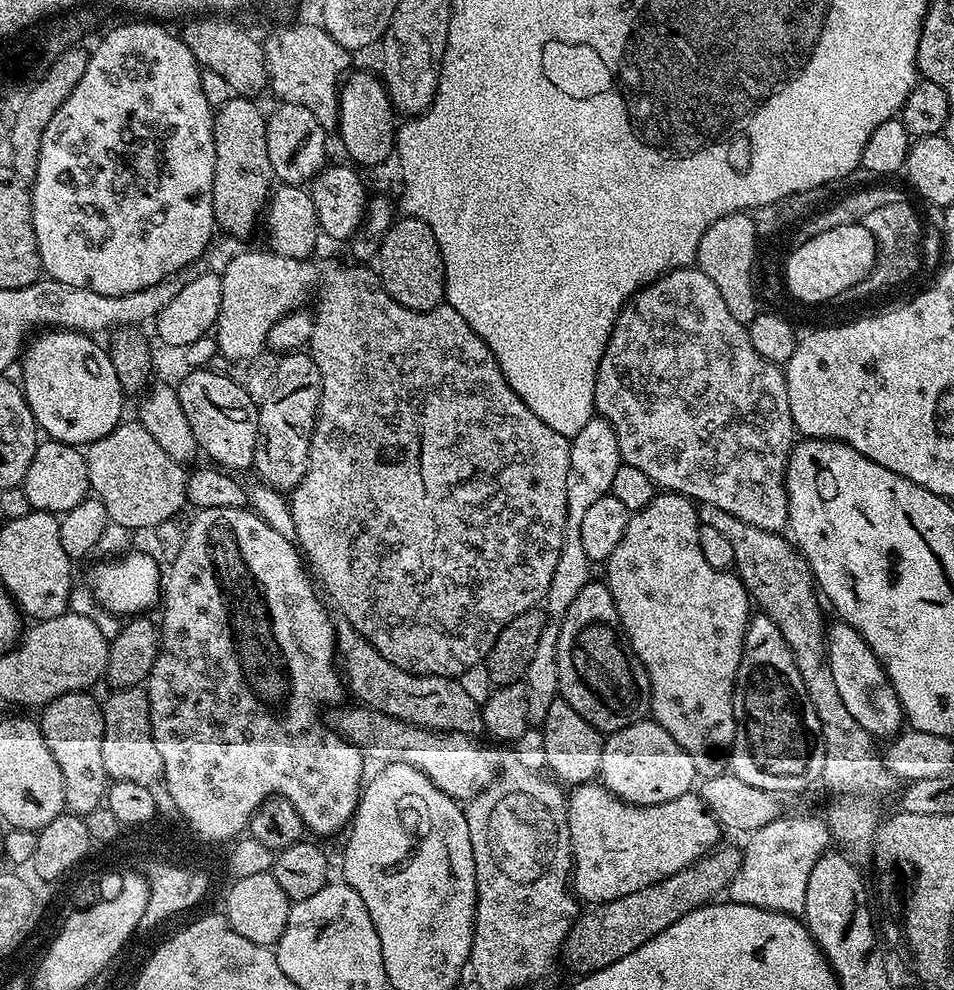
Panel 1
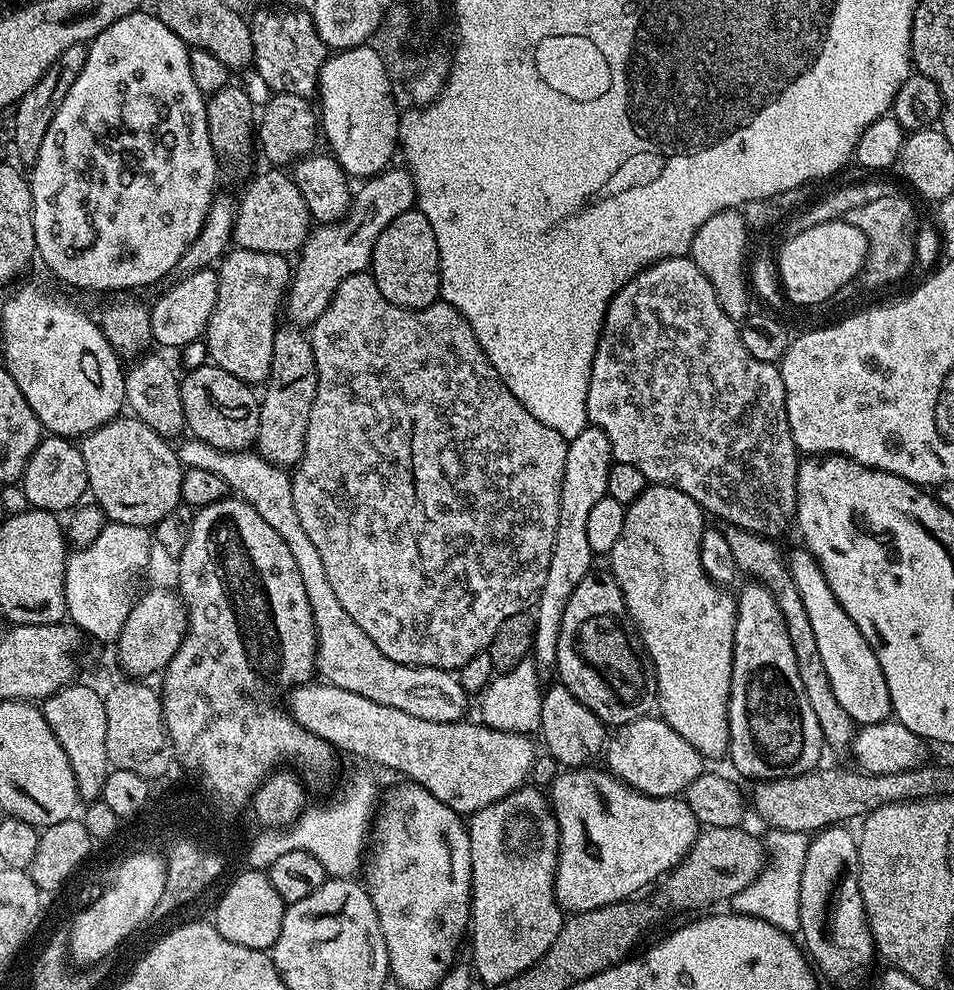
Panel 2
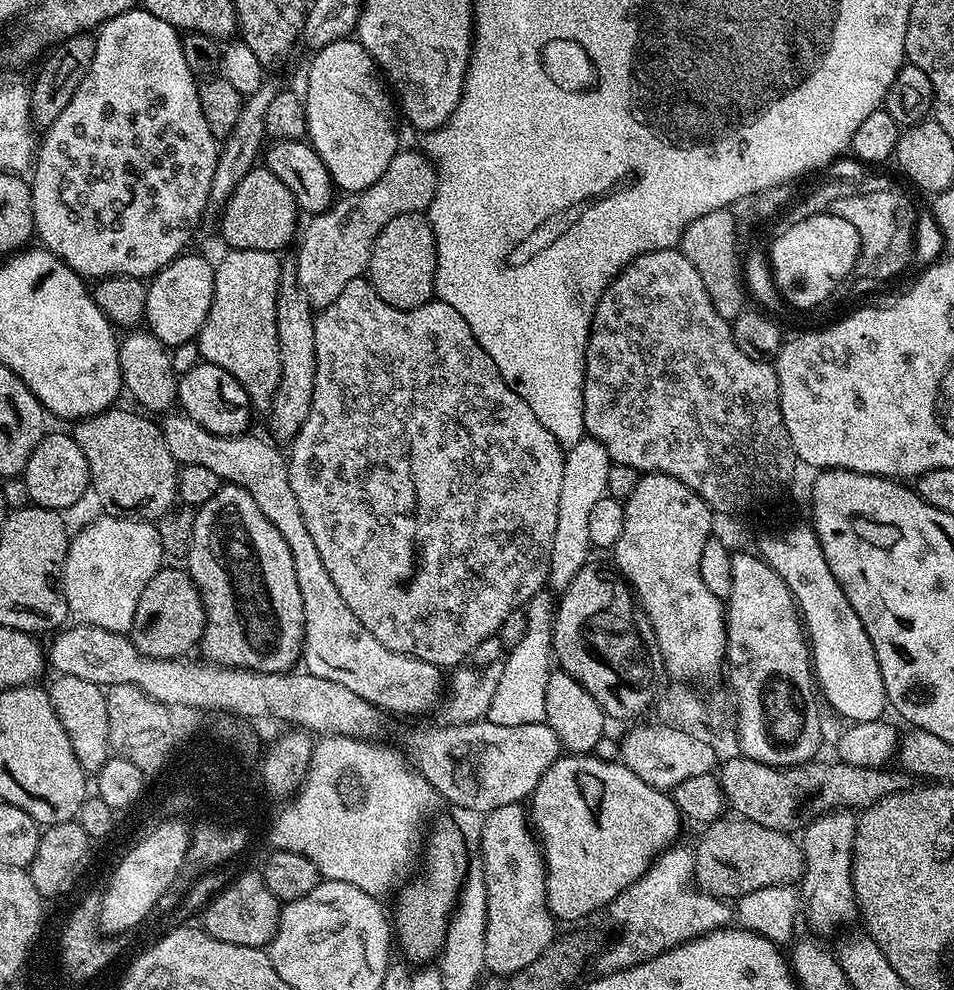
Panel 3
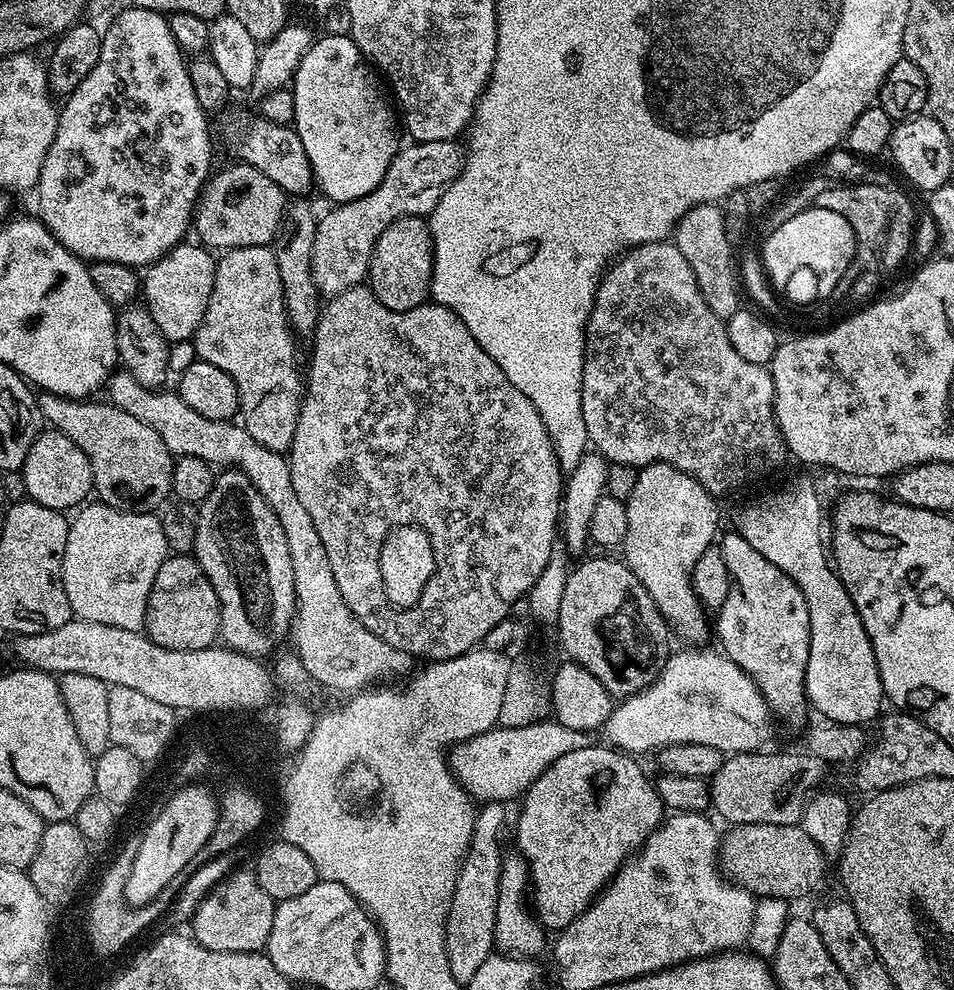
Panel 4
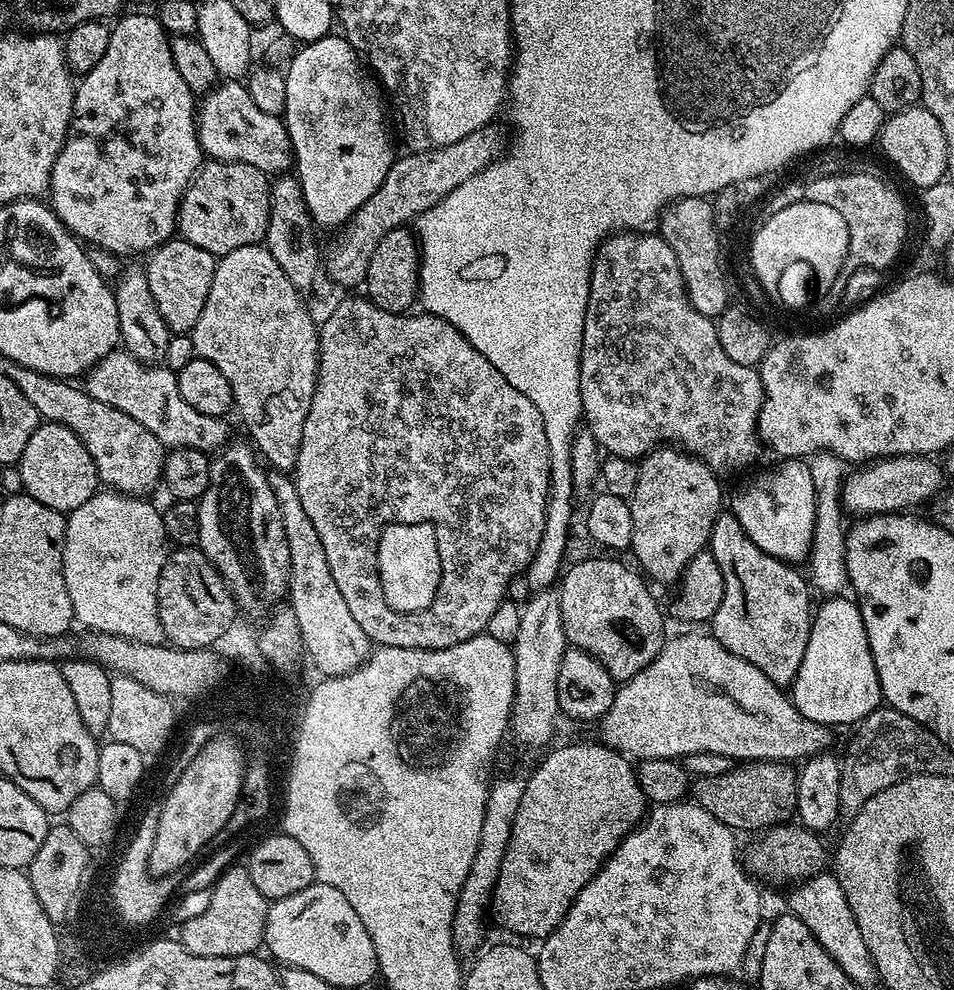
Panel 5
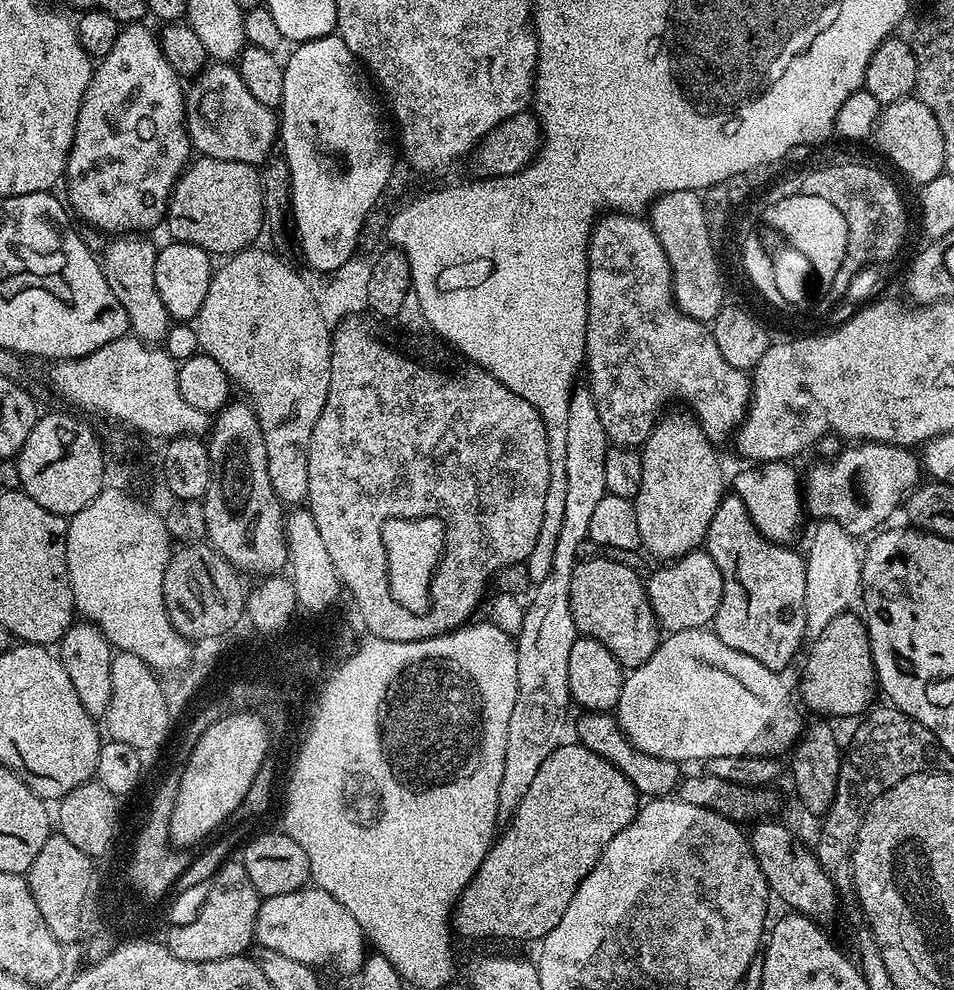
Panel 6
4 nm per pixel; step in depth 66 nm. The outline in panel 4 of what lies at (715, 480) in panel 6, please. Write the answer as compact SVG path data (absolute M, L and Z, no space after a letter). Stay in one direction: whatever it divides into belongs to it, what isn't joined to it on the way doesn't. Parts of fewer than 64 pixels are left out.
M647 464L639 469L634 490L626 502L622 559L638 582L646 586L669 629L692 646L703 645L708 632L710 636L710 620L704 617L706 609L692 585L692 571L698 558L717 539L716 523L720 516L715 503L702 482L669 464Z

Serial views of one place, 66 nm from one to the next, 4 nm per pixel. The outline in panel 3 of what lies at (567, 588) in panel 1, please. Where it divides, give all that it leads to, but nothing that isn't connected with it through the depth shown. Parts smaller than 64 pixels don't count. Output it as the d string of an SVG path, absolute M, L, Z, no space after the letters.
M591 438L579 440L573 448L564 454L562 470L562 494L558 498L558 530L554 530L552 561L548 571L548 584L563 590L568 583L590 562L594 549L590 542L590 513L598 498L608 495L610 466L613 464L608 456L606 446Z

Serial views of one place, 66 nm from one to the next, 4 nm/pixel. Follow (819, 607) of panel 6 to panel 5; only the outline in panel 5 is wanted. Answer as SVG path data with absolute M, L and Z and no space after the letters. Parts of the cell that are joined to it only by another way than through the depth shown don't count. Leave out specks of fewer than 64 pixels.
M816 452L808 459L810 466L810 476L814 479L815 490L815 526L814 538L812 539L812 546L809 552L808 578L811 585L818 591L822 592L821 595L833 596L839 595L845 591L844 588L848 584L848 571L846 570L845 562L845 538L847 536L846 523L844 524L845 513L843 511L843 482L846 478L846 464L835 455L833 452Z

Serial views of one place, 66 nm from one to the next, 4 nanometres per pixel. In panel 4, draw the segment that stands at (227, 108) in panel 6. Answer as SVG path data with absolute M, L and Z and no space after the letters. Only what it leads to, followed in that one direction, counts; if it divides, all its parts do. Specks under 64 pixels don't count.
M263 115L236 116L232 120L232 129L228 132L228 140L237 152L239 159L245 164L254 166L270 178L270 182L278 185L282 191L292 198L304 198L314 188L310 159L302 146L296 129L288 124L276 124L273 120L265 120Z

